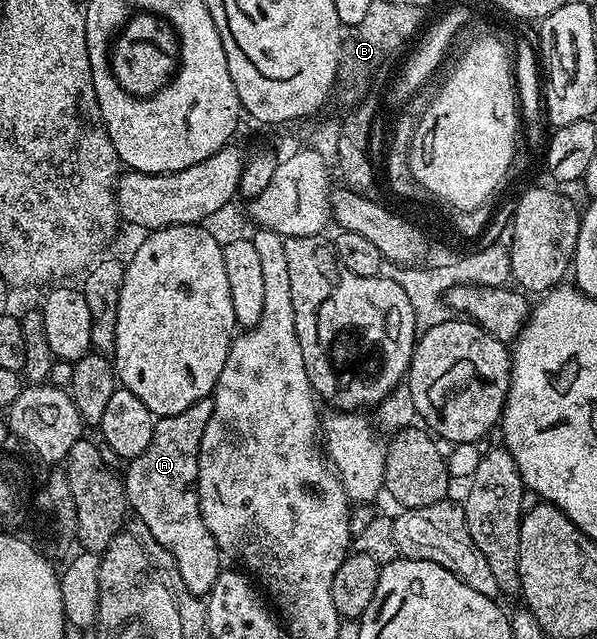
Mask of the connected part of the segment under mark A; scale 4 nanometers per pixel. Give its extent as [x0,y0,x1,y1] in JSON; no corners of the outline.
[124,397,224,596]

